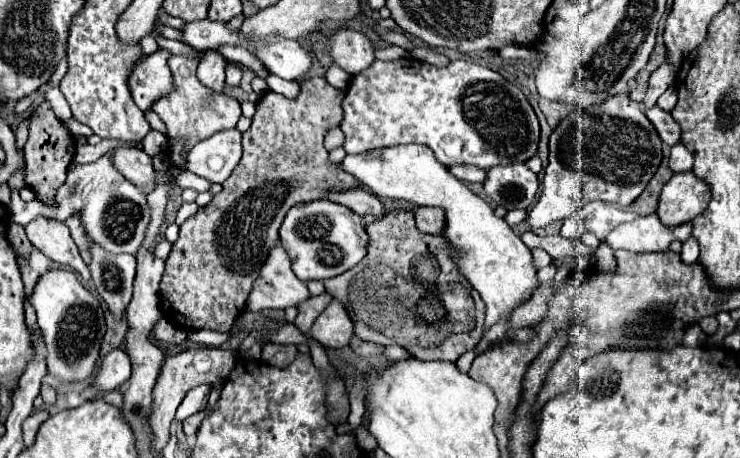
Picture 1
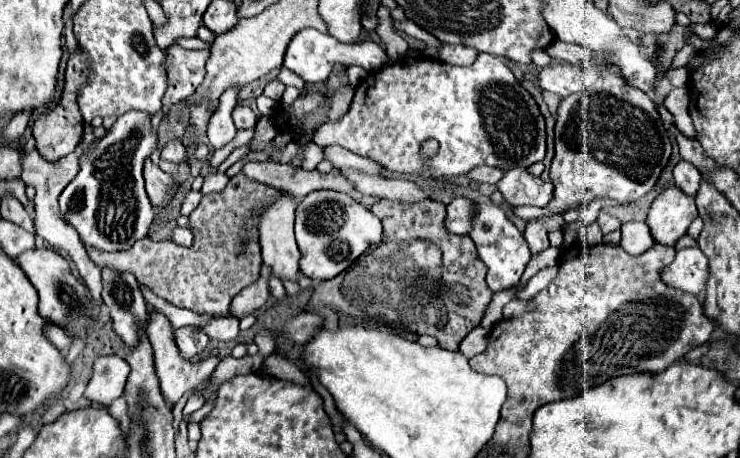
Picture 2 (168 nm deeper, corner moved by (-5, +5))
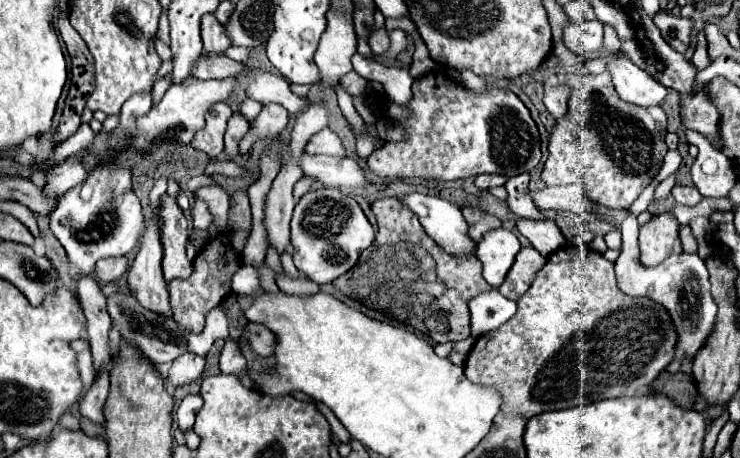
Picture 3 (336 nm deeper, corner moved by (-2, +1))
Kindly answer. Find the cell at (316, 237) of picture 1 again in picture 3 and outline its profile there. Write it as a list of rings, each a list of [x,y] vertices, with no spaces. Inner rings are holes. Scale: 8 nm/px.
[[[336,188],[310,190],[300,198],[292,216],[292,246],[296,268],[316,284],[328,284],[346,274],[360,258],[362,250],[372,246],[374,228],[360,204]]]

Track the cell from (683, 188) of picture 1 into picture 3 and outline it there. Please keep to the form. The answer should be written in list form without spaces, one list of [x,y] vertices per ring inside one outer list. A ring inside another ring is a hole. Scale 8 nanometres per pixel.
[[[662,212],[662,214],[654,214],[650,218],[650,222],[646,222],[640,228],[640,260],[644,262],[644,266],[658,266],[660,262],[664,262],[668,256],[672,254],[680,254],[682,252],[682,242],[680,242],[680,224],[674,218],[672,212]]]

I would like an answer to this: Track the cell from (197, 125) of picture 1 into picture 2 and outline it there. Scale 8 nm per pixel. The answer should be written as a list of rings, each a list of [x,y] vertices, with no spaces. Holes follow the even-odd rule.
[[[237,104],[237,106],[235,106],[235,110],[233,110],[233,120],[235,120],[237,130],[255,128],[255,124],[257,124],[257,116],[253,114],[253,110],[251,110],[249,106],[243,106],[243,104]]]

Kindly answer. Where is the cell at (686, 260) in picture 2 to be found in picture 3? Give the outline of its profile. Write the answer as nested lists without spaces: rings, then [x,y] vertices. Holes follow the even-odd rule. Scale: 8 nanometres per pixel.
[[[670,150],[666,154],[666,160],[664,160],[664,166],[662,166],[662,172],[660,172],[660,178],[656,178],[656,182],[644,192],[640,194],[640,198],[634,202],[634,206],[630,208],[632,216],[626,218],[620,226],[622,230],[622,254],[620,258],[616,260],[616,274],[618,274],[618,282],[620,282],[620,290],[624,290],[626,294],[632,294],[632,296],[648,296],[652,298],[654,302],[660,302],[662,306],[668,308],[668,312],[672,314],[672,322],[676,322],[676,330],[680,334],[680,350],[686,354],[686,356],[694,356],[698,352],[700,346],[704,346],[708,334],[712,332],[712,322],[716,318],[716,304],[712,302],[712,296],[710,296],[710,286],[708,286],[708,270],[702,262],[702,258],[698,254],[678,254],[678,256],[670,256],[668,260],[664,260],[662,264],[658,266],[652,266],[652,268],[646,268],[642,262],[640,262],[640,250],[636,246],[636,232],[638,232],[638,222],[636,222],[636,216],[640,212],[644,212],[652,200],[652,194],[654,194],[654,188],[660,180],[668,178],[672,172],[676,172],[680,166],[680,154],[676,150]]]

